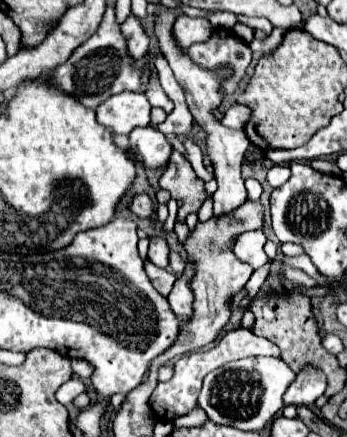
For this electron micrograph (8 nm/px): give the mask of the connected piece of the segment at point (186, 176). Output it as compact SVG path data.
M173 150L167 168L163 176L159 178L159 186L163 190L169 190L169 194L181 202L179 206L179 218L185 220L187 214L197 212L207 198L203 190L203 180L199 180L191 168L191 164L177 152Z

